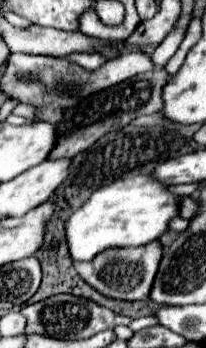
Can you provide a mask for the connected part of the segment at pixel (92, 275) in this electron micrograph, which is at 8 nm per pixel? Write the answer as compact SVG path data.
M159 242L145 244L141 248L111 248L109 252L101 252L101 256L95 256L95 260L77 264L77 274L97 292L101 292L107 298L113 300L127 300L127 302L139 302L147 300L149 288L153 284L153 276L157 274L157 264L161 262L163 246Z

